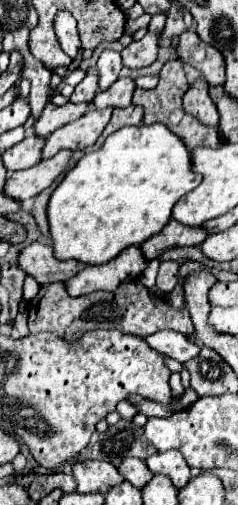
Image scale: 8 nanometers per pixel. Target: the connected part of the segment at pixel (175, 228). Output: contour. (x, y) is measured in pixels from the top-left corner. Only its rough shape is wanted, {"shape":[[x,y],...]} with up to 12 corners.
{"shape":[[170,219],[142,243],[146,259],[166,249],[200,245],[208,231]]}

